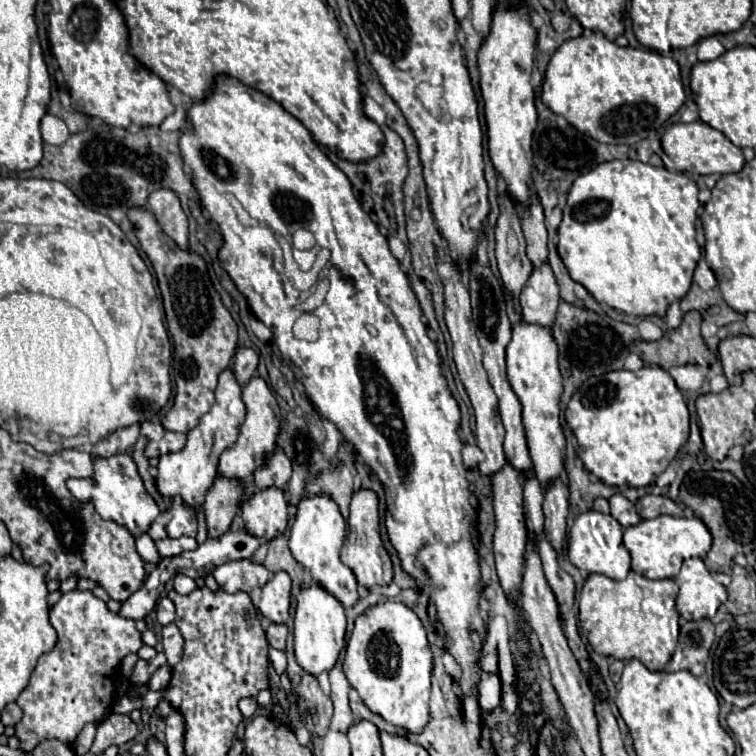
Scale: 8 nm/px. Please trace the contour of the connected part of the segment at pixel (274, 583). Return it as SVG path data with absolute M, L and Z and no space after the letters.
M276 572L262 588L258 610L264 618L276 624L284 624L290 614L290 590L292 582L286 572Z

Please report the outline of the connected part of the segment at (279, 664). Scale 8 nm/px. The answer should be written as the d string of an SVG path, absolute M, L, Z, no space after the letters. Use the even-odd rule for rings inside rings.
M270 648L270 660L272 660L272 664L274 664L274 669L276 672L278 672L278 674L286 672L287 657L284 650Z

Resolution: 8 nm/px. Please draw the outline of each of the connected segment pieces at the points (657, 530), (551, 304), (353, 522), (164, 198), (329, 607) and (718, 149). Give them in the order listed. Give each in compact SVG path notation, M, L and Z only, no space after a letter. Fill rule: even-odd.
M658 516L652 520L640 520L640 524L624 530L624 546L632 556L632 570L648 579L673 579L680 572L686 554L702 556L702 544L706 552L710 550L712 536L706 524L698 518L674 518L674 516Z
M550 264L534 266L526 286L520 292L522 320L550 326L558 308L558 284Z
M358 490L352 496L350 518L348 518L348 540L340 550L340 560L354 572L358 584L364 588L388 586L392 582L392 562L380 540L380 522L378 522L378 498L372 490Z
M158 188L148 196L148 210L156 214L164 232L180 244L180 248L188 248L188 218L180 206L180 200L174 190Z
M312 584L310 588L304 588L298 596L296 616L294 616L294 654L296 662L304 672L310 676L320 676L322 672L330 672L340 656L340 652L346 648L346 616L344 606L324 592L318 584Z
M696 120L690 124L678 122L672 124L662 136L662 149L666 156L661 156L664 166L669 170L696 172L696 174L732 174L740 172L744 166L744 156L738 146L734 146L722 132L708 128L708 124Z

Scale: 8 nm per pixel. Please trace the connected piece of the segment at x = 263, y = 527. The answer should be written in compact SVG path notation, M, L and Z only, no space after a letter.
M270 486L250 496L242 504L242 518L246 520L248 532L262 540L272 540L286 530L288 524L288 502L284 490Z

